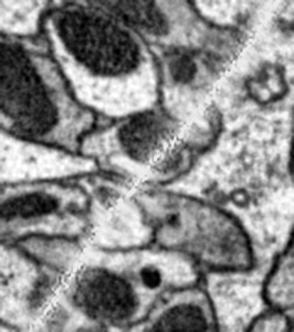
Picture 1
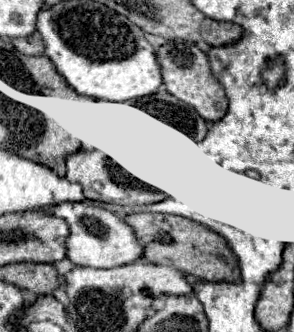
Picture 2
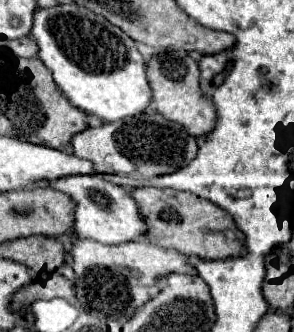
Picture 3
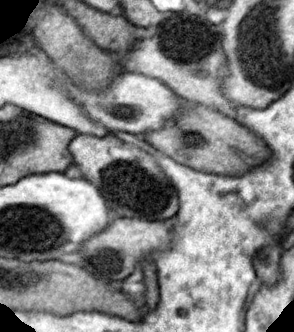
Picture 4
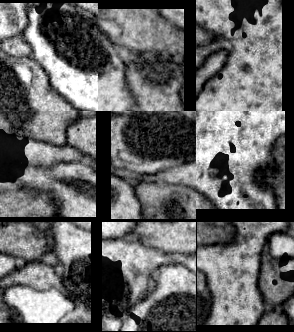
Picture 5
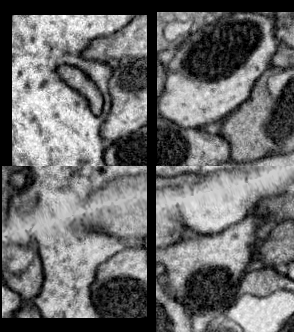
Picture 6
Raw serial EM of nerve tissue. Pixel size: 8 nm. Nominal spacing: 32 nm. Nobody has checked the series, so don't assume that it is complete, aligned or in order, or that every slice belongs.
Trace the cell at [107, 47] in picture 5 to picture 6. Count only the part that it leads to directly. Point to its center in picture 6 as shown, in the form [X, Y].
[213, 74]

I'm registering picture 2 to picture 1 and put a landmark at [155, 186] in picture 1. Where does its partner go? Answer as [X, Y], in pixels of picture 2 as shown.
[150, 208]

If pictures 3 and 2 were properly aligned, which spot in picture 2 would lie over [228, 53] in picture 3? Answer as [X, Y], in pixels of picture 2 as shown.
[233, 42]

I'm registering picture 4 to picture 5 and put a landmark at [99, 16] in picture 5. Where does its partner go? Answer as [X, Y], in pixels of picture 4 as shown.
[24, 272]

